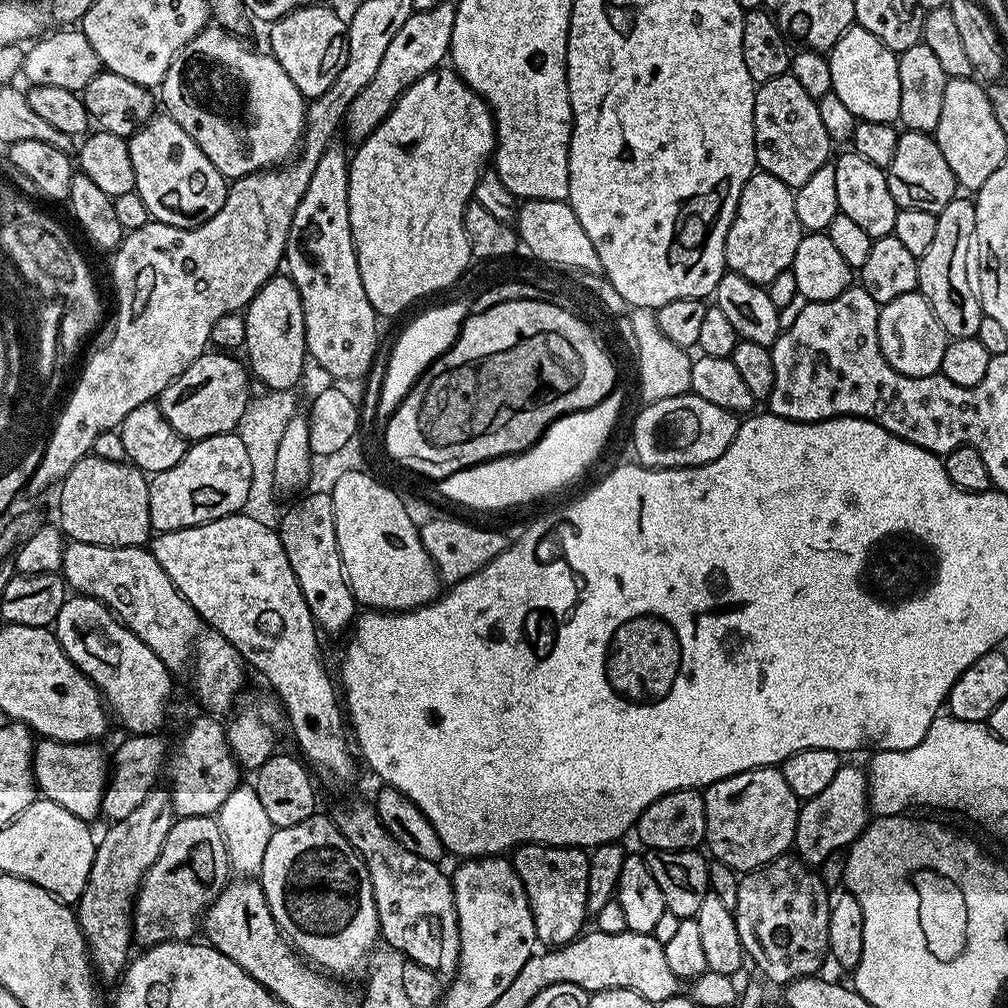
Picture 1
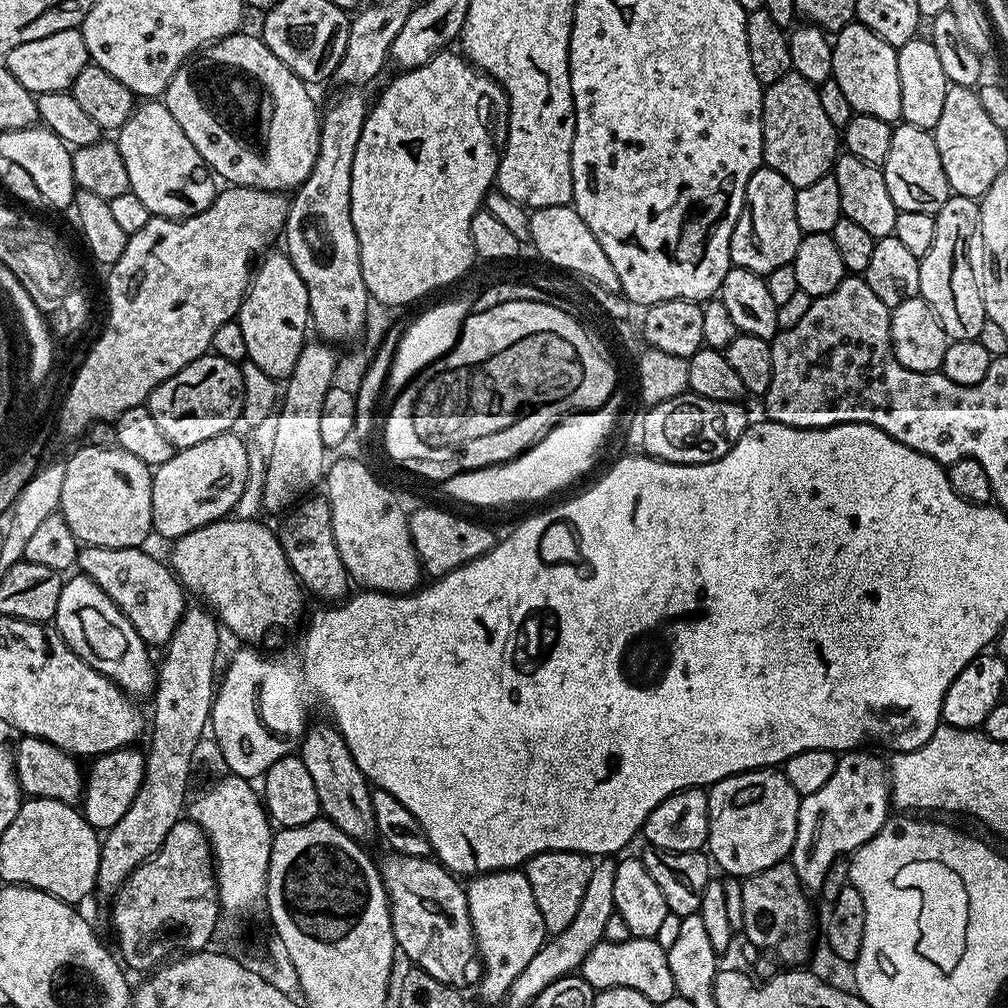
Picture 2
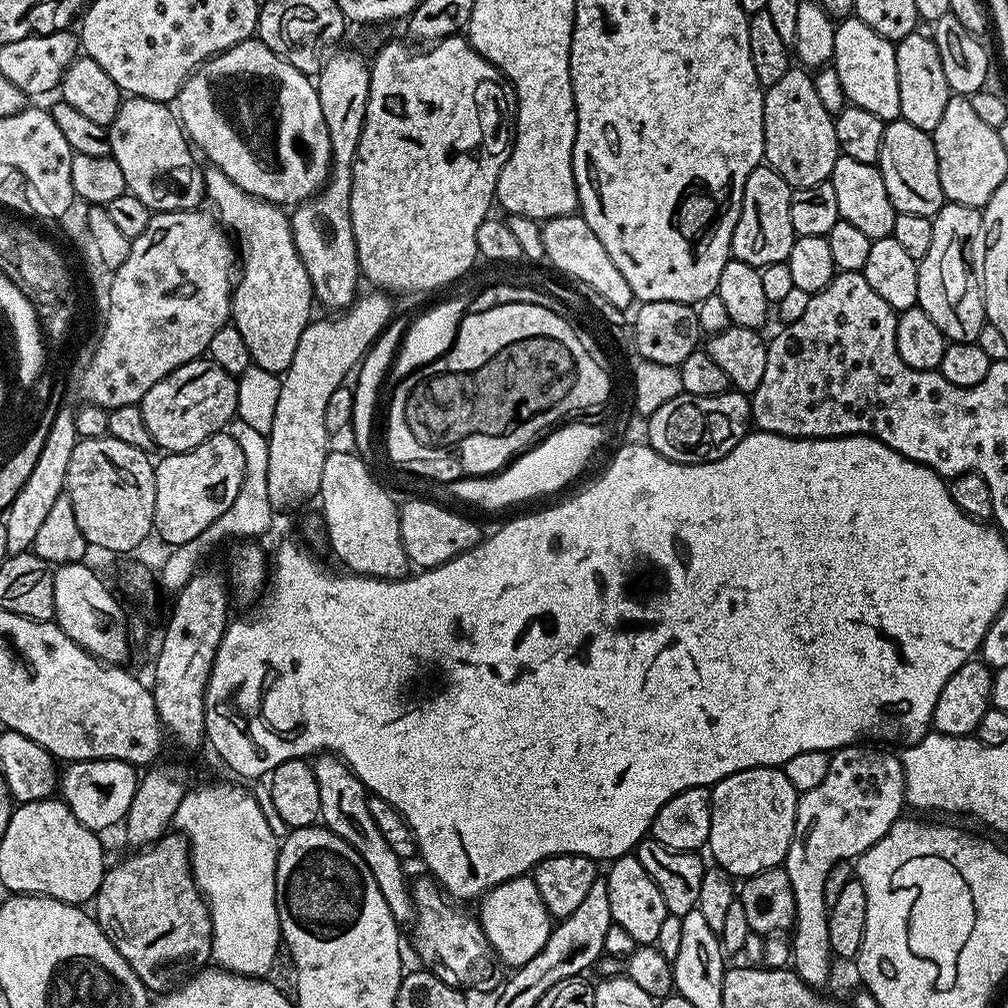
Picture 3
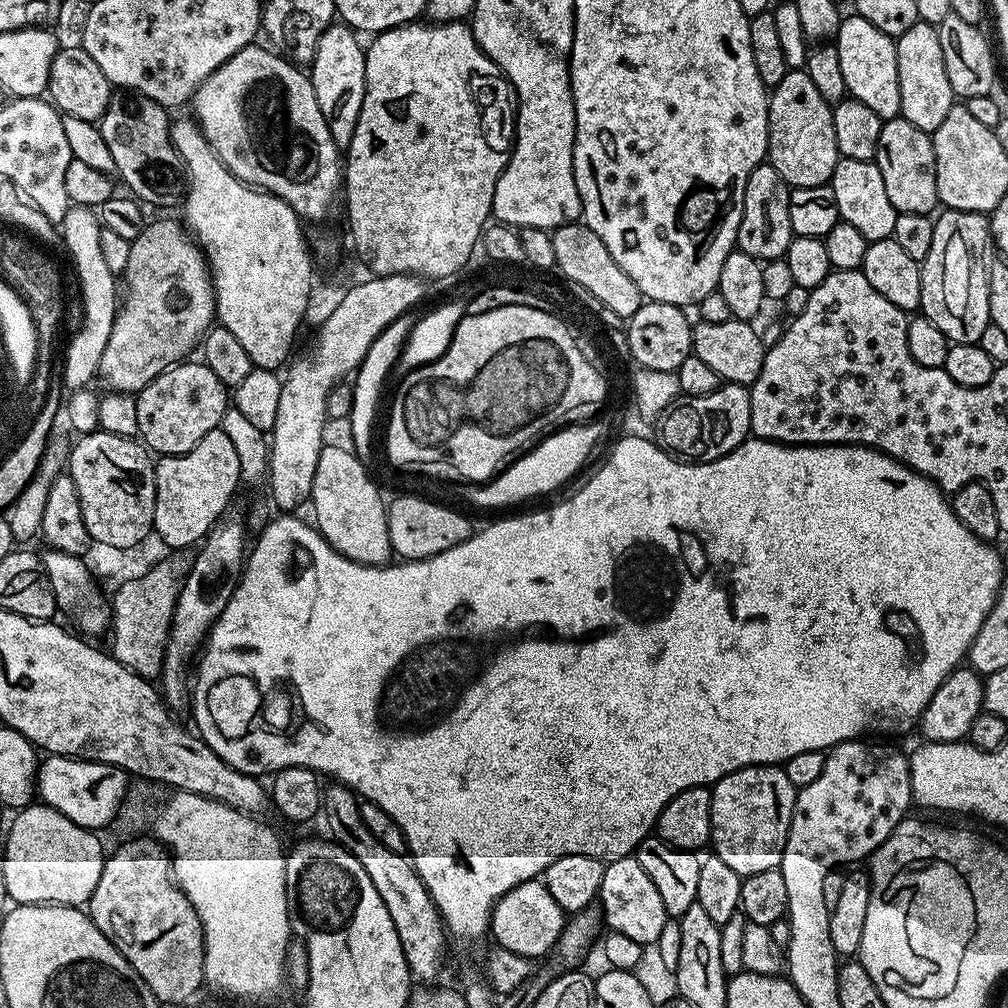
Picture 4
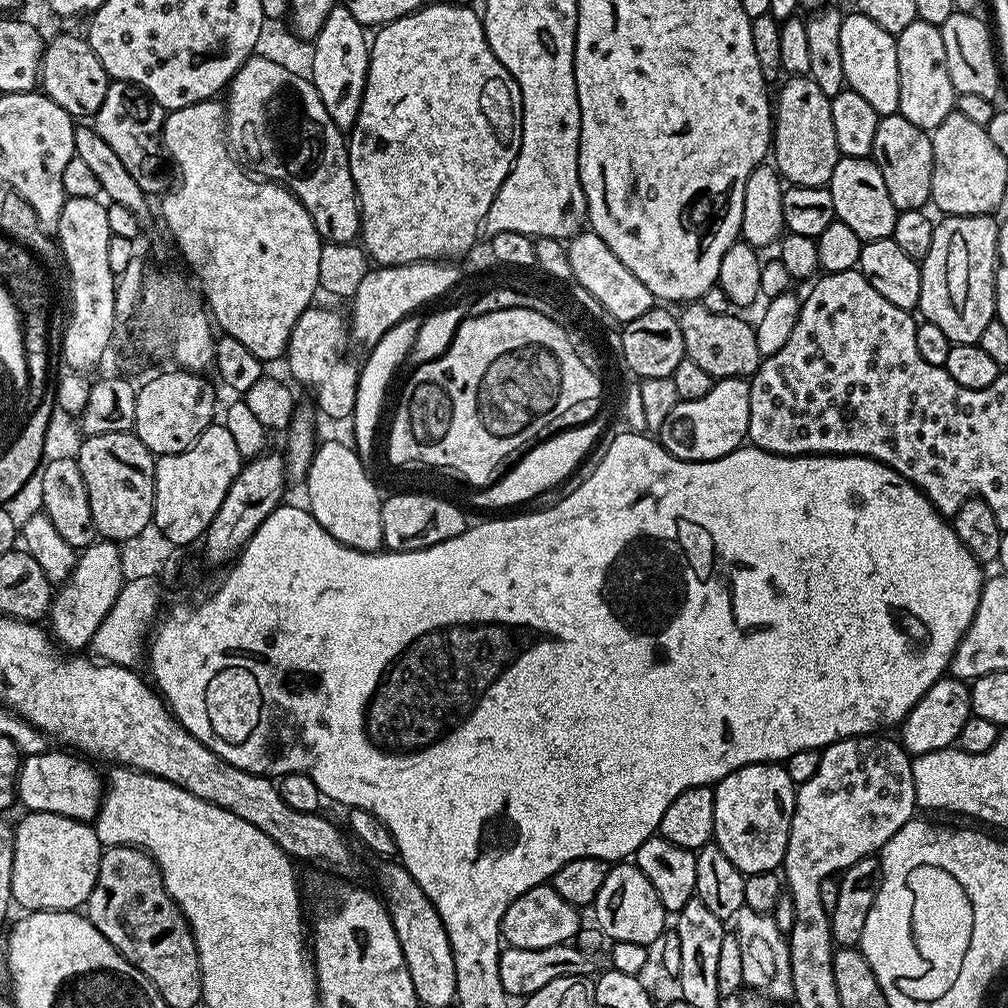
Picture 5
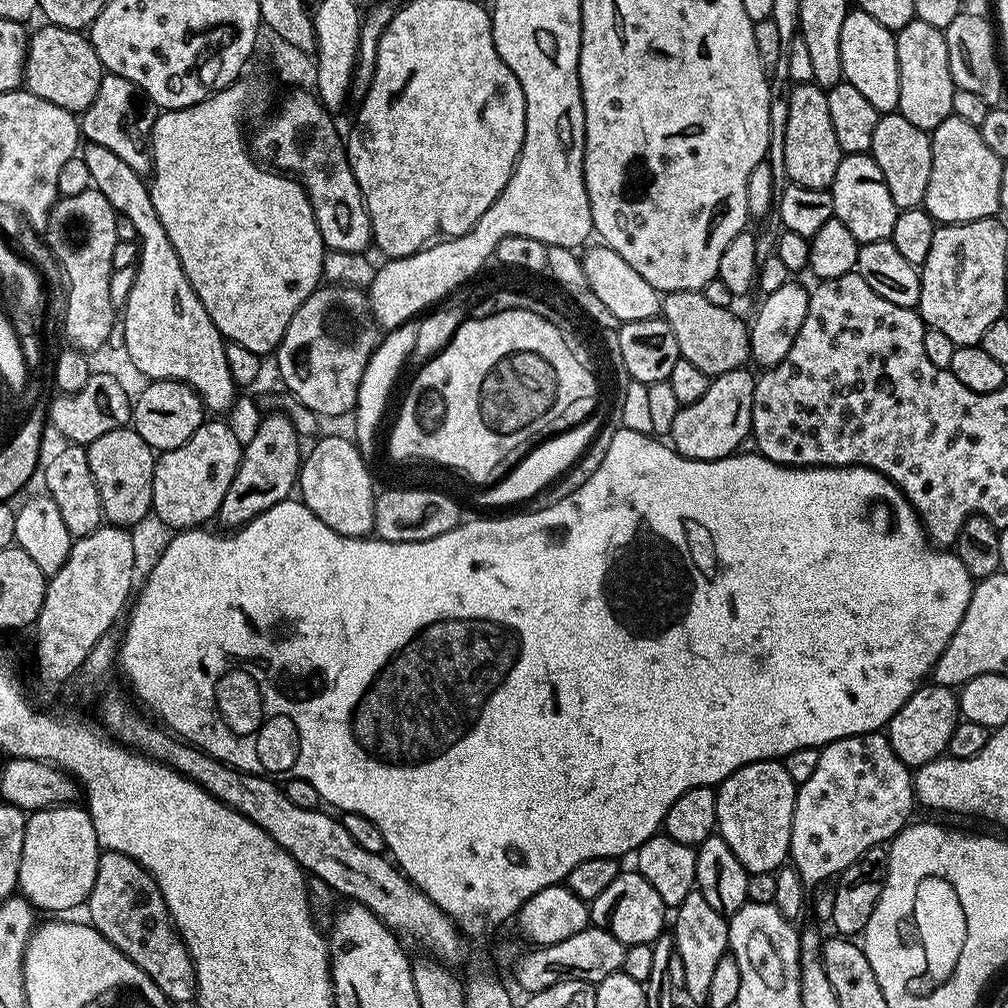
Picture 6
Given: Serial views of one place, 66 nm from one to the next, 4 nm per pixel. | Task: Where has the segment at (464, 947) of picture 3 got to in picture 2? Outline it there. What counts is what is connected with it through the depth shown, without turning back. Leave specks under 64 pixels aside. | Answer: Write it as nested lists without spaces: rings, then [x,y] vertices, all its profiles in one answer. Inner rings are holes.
[[[388,854],[388,857],[384,861],[382,859],[379,861],[378,867],[380,869],[380,877],[384,883],[384,889],[388,895],[388,909],[390,910],[390,918],[392,919],[392,929],[394,930],[396,946],[402,953],[403,959],[405,956],[409,960],[407,962],[409,965],[422,969],[426,974],[430,974],[430,978],[438,978],[438,982],[442,982],[451,988],[464,990],[467,989],[467,984],[472,984],[472,986],[479,985],[482,975],[482,961],[476,951],[476,935],[470,922],[468,894],[465,885],[453,873],[449,872],[439,860],[427,856],[397,856],[395,854]]]

